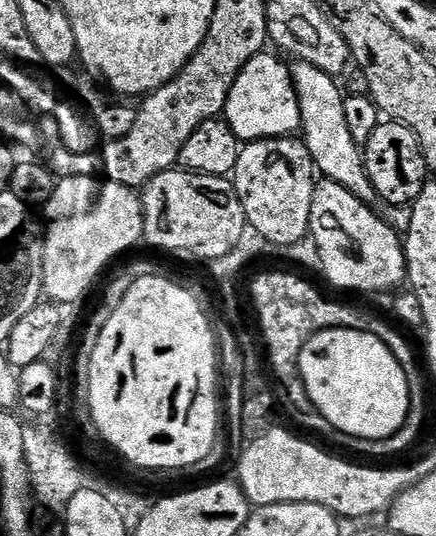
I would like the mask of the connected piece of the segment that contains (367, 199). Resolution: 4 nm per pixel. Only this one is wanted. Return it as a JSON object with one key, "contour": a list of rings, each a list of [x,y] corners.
{"contour":[[[294,60],[291,72],[301,111],[300,132],[316,172],[324,180],[339,183],[339,187],[347,187],[347,191],[351,191],[351,195],[355,195],[364,205],[376,206],[379,198],[365,170],[362,146],[351,139],[351,131],[347,128],[346,94],[341,93],[334,77],[319,71],[319,67],[311,63]]]}

